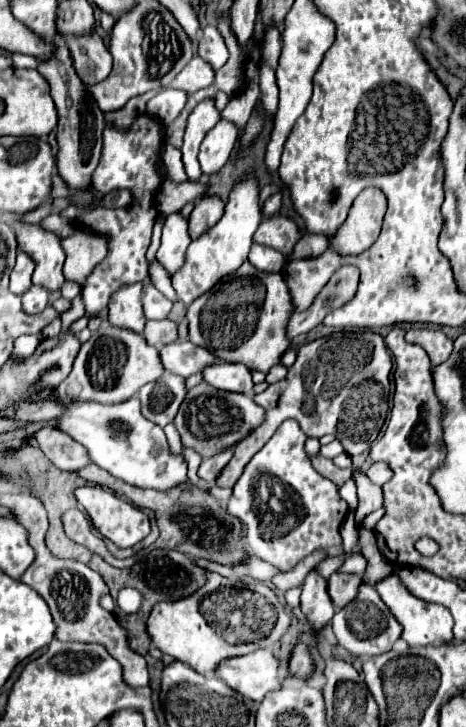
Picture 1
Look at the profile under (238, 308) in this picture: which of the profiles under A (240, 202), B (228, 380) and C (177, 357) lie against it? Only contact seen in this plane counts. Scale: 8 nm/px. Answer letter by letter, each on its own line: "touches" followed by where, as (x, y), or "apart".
A: touches (218, 283)
B: touches (236, 362)
C: touches (203, 347)

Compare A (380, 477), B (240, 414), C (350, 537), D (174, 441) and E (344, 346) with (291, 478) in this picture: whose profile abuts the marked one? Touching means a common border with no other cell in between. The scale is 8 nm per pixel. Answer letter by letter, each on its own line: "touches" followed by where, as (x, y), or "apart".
A: apart
B: apart
C: touches (340, 532)
D: apart
E: touches (267, 441)

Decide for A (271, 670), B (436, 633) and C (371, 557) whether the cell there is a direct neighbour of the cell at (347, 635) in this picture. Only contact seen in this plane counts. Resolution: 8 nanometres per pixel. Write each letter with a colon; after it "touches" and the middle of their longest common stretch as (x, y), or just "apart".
A: apart
B: touches (389, 610)
C: touches (368, 585)

